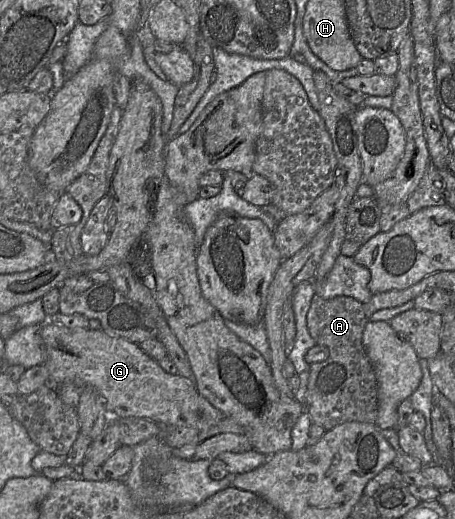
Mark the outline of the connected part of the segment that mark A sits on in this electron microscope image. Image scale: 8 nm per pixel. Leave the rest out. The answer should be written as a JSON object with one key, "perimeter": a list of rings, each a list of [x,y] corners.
{"perimeter":[[[315,294],[312,298],[307,314],[307,328],[316,345],[329,350],[329,356],[322,362],[310,364],[304,409],[312,422],[326,431],[349,421],[376,422],[377,379],[362,341],[367,323],[363,304],[352,297],[337,296],[328,300]]]}

